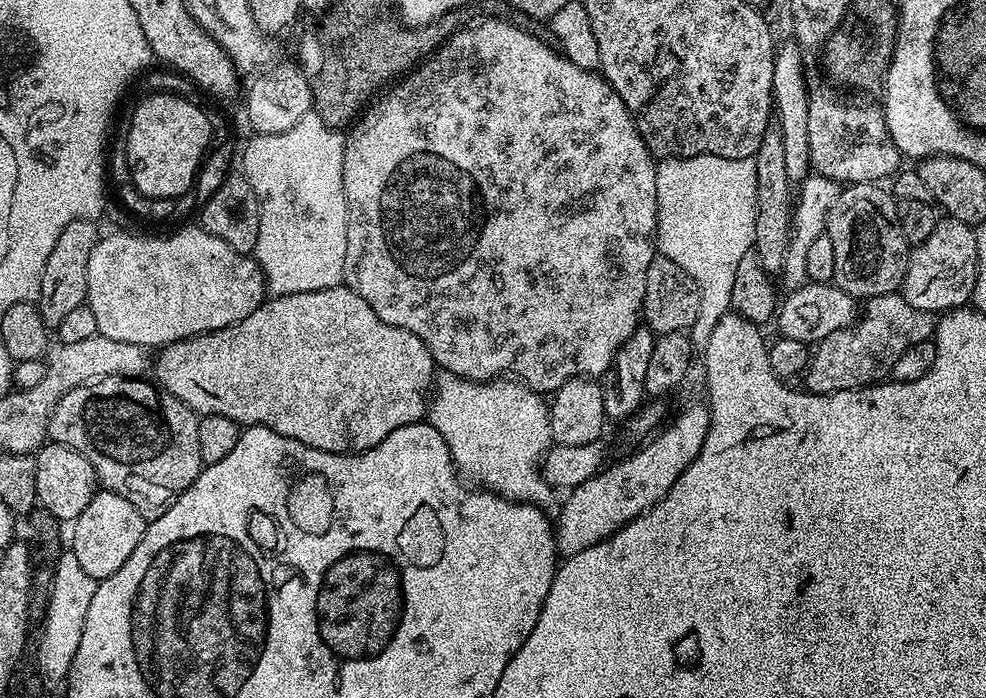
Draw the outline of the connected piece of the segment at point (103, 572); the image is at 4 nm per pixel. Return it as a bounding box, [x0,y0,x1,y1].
[70,490,146,582]

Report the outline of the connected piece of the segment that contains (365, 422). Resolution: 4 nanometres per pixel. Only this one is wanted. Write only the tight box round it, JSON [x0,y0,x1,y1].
[154,286,438,454]

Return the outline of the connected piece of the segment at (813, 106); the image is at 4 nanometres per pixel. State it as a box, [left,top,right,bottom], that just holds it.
[808,83,902,186]

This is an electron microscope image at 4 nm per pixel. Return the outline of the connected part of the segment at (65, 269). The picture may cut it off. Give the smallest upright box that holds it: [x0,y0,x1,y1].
[38,220,102,329]

